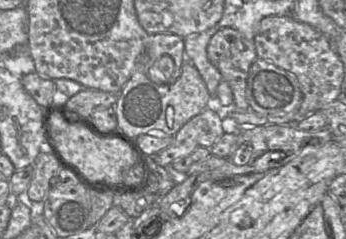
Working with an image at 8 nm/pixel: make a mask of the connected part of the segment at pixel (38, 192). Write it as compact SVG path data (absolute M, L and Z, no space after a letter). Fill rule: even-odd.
M52 147L48 148L48 152L40 153L32 166L33 176L27 190L23 194L17 195L18 200L28 208L30 208L31 202L38 203L45 199L54 176L67 167Z

